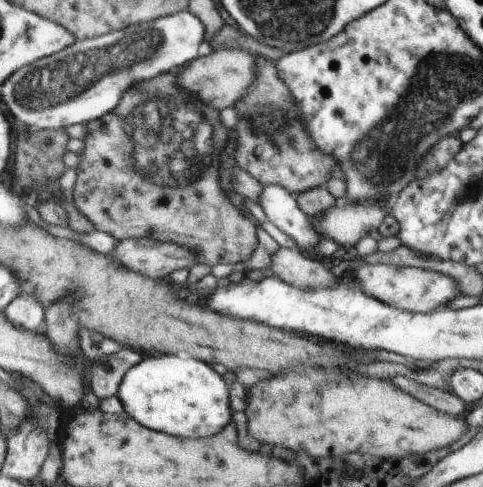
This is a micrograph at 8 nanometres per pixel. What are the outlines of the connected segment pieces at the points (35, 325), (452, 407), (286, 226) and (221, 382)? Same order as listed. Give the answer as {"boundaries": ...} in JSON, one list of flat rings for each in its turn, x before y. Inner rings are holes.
{"boundaries":[[[34,296,17,297,4,310,4,315,13,326,40,334,46,324,46,308]],[[399,375,395,380,397,380,396,386,398,389,409,393,439,412,457,417,461,416,461,412,465,410,464,402,447,388,434,389]],[[264,185,259,204,267,220,293,238,304,252,313,250,321,235,317,233,312,218,303,212,296,196,281,185]],[[153,354,127,372,117,396,125,413,151,430,184,439,207,438,220,433,234,418,230,381,195,357]]]}

